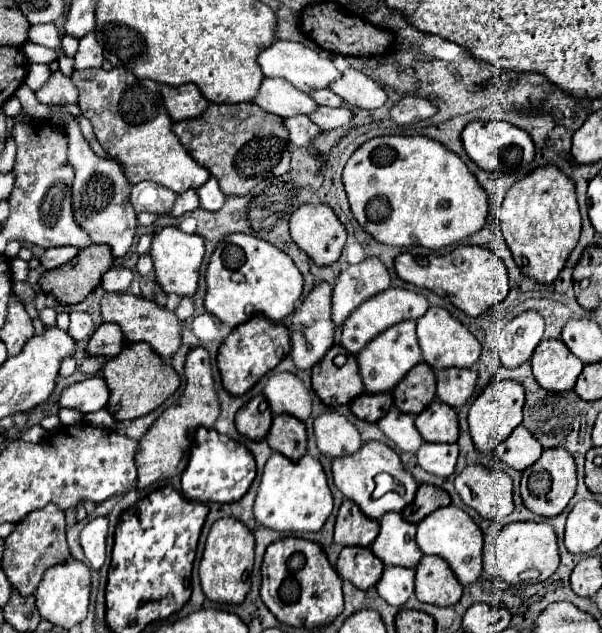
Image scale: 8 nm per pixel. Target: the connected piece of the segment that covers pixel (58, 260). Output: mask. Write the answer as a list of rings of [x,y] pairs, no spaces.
[[[72,246],[48,248],[48,250],[44,252],[44,256],[40,258],[40,262],[42,262],[42,266],[46,266],[48,270],[54,270],[54,268],[60,268],[60,266],[64,266],[66,262],[70,262],[78,252],[80,252],[80,248],[72,248]]]

